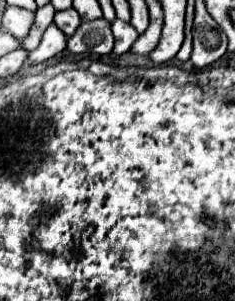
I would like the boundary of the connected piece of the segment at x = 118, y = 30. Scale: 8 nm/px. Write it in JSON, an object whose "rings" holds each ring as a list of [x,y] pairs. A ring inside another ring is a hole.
{"rings":[[[115,20],[111,22],[111,32],[113,32],[113,38],[115,38],[115,46],[113,46],[113,54],[121,56],[125,52],[129,52],[129,48],[133,46],[133,42],[137,40],[137,32],[131,24],[123,22],[123,20]]]}

